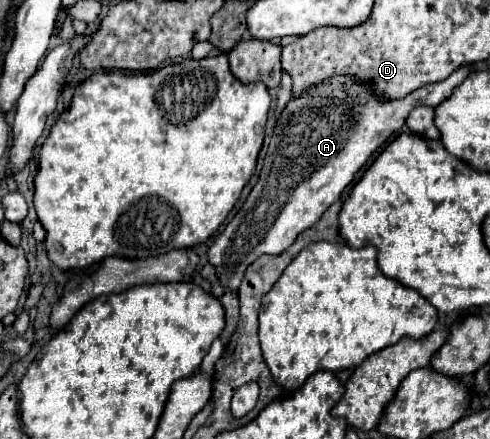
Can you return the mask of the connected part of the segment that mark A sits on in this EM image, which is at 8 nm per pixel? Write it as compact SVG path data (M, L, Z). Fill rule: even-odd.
M462 67L458 73L452 73L450 79L418 89L398 101L374 101L370 89L362 89L362 85L342 85L342 81L330 81L330 85L314 89L310 97L292 97L274 127L260 181L208 249L208 261L216 269L218 283L230 291L238 291L248 265L264 253L280 255L286 251L300 233L310 229L318 217L340 199L344 187L352 183L368 157L386 143L390 135L404 127L414 107L440 105L468 73L470 69Z

